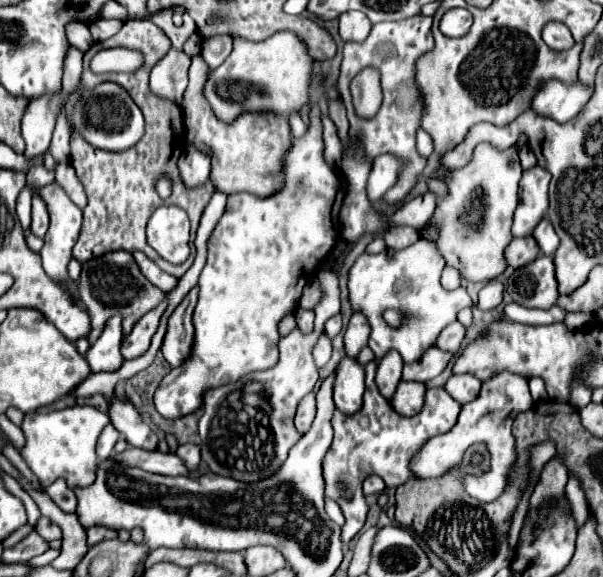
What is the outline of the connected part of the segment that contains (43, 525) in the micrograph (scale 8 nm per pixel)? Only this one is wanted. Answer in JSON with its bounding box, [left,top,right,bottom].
[36,516,62,542]

